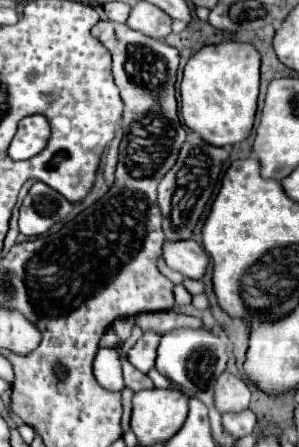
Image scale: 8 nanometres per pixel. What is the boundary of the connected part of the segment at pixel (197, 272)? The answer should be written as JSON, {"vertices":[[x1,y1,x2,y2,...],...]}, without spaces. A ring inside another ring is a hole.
{"vertices":[[177,240,173,244,163,244,163,258,169,268,181,272,187,278,203,278,209,256,195,240]]}

